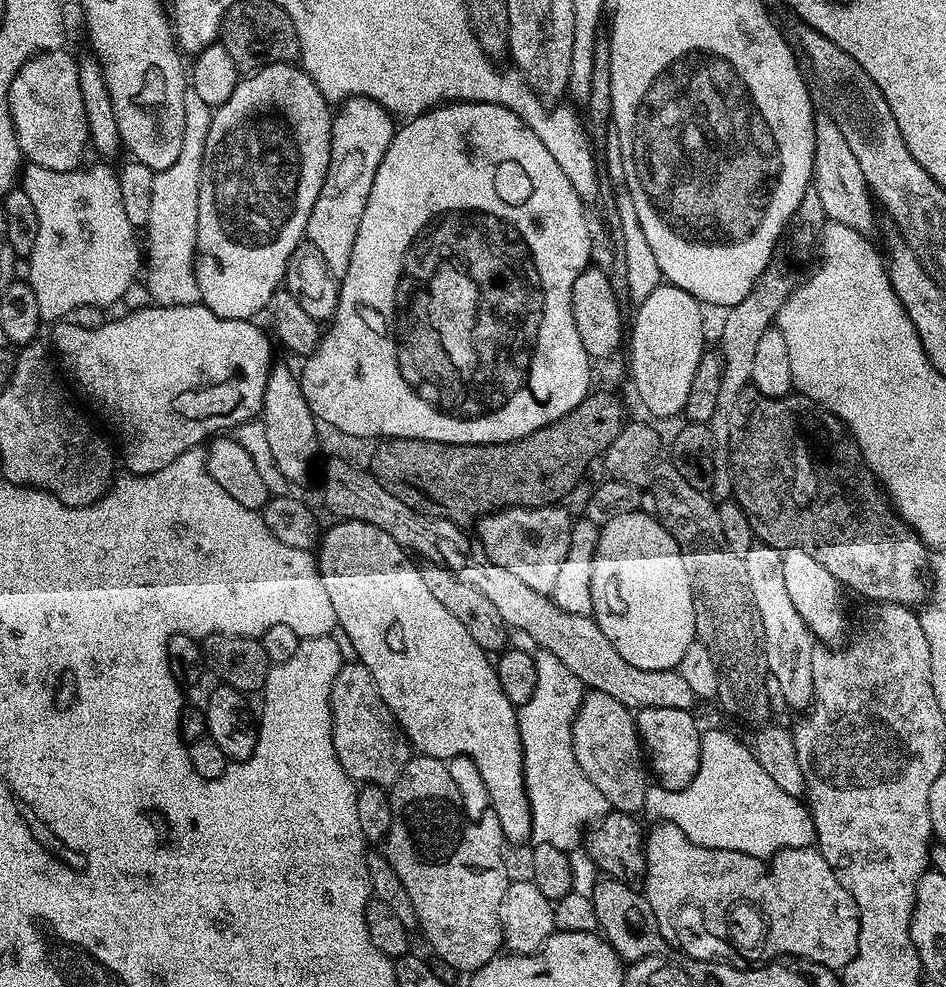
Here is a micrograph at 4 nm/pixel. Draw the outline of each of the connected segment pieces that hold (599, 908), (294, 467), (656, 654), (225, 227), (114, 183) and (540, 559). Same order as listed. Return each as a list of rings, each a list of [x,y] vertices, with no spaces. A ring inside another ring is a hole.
[[[611,878],[597,879],[591,894],[594,918],[599,935],[603,936],[621,961],[635,962],[643,956],[664,956],[670,945],[656,924],[656,916],[646,902],[643,891],[636,892],[631,883]]]
[[[280,362],[273,363],[270,370],[270,392],[264,395],[262,423],[266,430],[267,445],[274,458],[274,464],[283,479],[293,480],[300,484],[312,468],[312,459],[316,456],[316,428],[318,421],[313,416],[310,406],[304,397],[301,381]]]
[[[644,510],[622,514],[601,527],[594,570],[590,570],[590,598],[592,619],[602,634],[610,638],[610,646],[638,670],[675,669],[682,662],[682,654],[686,654],[696,640],[694,597],[684,555],[659,519],[652,514],[647,516]]]
[[[271,64],[258,71],[245,75],[237,83],[234,94],[226,98],[221,108],[215,109],[210,122],[210,134],[206,134],[206,150],[202,158],[202,174],[198,186],[198,230],[196,231],[195,271],[200,291],[199,303],[205,304],[218,318],[234,318],[235,320],[252,320],[261,311],[267,309],[272,296],[283,285],[286,262],[290,254],[305,239],[308,230],[310,210],[314,210],[314,202],[318,198],[318,190],[322,190],[322,182],[326,178],[326,170],[330,166],[330,138],[332,137],[333,109],[328,109],[330,102],[314,86],[303,67],[291,64]]]
[[[96,163],[100,164],[92,164],[89,168],[81,166],[69,172],[46,170],[46,166],[37,164],[23,165],[22,187],[26,198],[30,198],[34,205],[34,214],[38,214],[38,234],[31,252],[26,256],[26,282],[38,298],[41,321],[59,321],[75,308],[104,308],[107,304],[116,304],[136,280],[136,271],[140,268],[140,244],[132,237],[132,223],[130,218],[126,218],[126,210],[122,210],[117,173],[104,165],[107,163]]]
[[[549,506],[546,508],[504,508],[501,512],[492,512],[488,516],[481,516],[475,525],[474,532],[486,554],[502,570],[510,570],[522,582],[535,592],[551,594],[554,581],[562,562],[566,559],[566,550],[570,550],[570,530],[574,523],[572,515],[563,506]]]

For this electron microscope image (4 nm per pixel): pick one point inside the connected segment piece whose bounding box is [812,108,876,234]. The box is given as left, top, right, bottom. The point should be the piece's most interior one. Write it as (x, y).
(838, 179)

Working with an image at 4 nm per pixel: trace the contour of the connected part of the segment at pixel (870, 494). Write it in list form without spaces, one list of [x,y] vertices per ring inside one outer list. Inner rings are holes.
[[[749,386],[745,388],[744,393],[734,402],[734,410],[730,414],[730,438],[728,439],[728,458],[732,466],[732,491],[737,504],[742,506],[746,518],[750,518],[752,535],[759,543],[769,544],[772,548],[787,550],[797,548],[802,550],[802,554],[810,554],[821,566],[826,566],[830,574],[849,593],[857,592],[860,596],[865,596],[868,602],[877,604],[906,604],[909,606],[920,606],[925,603],[926,597],[930,592],[930,584],[927,579],[920,577],[920,571],[927,569],[930,564],[930,553],[920,540],[920,536],[908,525],[901,516],[896,513],[892,507],[888,493],[882,487],[881,481],[877,480],[872,472],[869,461],[862,458],[860,453],[861,445],[857,444],[851,436],[848,435],[848,429],[840,421],[840,417],[835,416],[833,412],[827,412],[821,404],[803,394],[789,394],[780,396],[775,400],[766,394],[756,391]]]

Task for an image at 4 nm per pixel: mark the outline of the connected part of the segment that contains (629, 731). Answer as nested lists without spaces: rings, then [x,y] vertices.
[[[589,691],[572,723],[572,745],[574,758],[578,766],[582,766],[582,774],[602,790],[602,798],[606,798],[609,809],[636,814],[639,808],[641,811],[647,805],[650,772],[642,759],[633,709],[622,706],[622,702],[610,698],[610,694]]]

